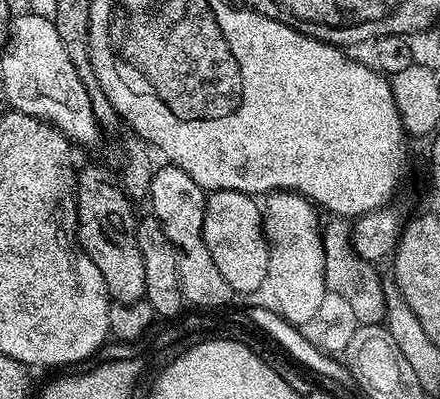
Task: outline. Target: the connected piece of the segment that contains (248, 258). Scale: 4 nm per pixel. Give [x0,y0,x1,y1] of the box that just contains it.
[203,190,269,295]

